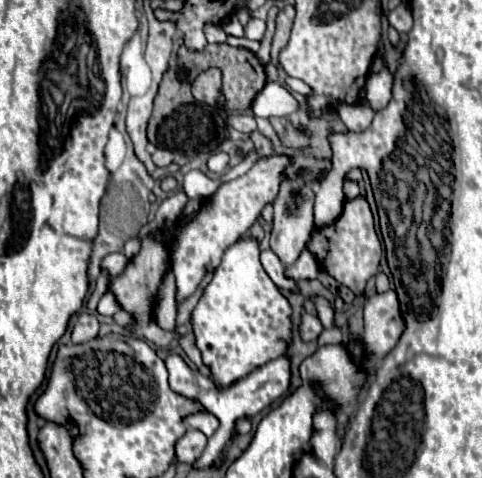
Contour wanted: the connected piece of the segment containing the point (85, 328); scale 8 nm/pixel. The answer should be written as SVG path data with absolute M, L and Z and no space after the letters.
M82 313L72 329L72 341L78 345L78 343L86 343L86 341L92 341L96 335L98 335L98 319L90 313Z

